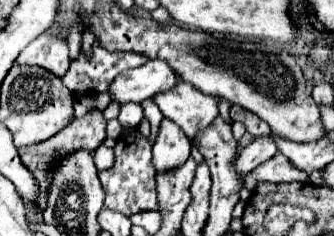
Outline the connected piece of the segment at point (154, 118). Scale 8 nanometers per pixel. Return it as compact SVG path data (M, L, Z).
M145 100L143 104L143 110L145 110L145 118L149 120L149 124L151 124L151 134L149 134L149 140L151 140L151 144L155 144L155 134L159 132L159 124L161 124L161 118L163 118L163 114L157 110L157 106L153 104L153 100Z

